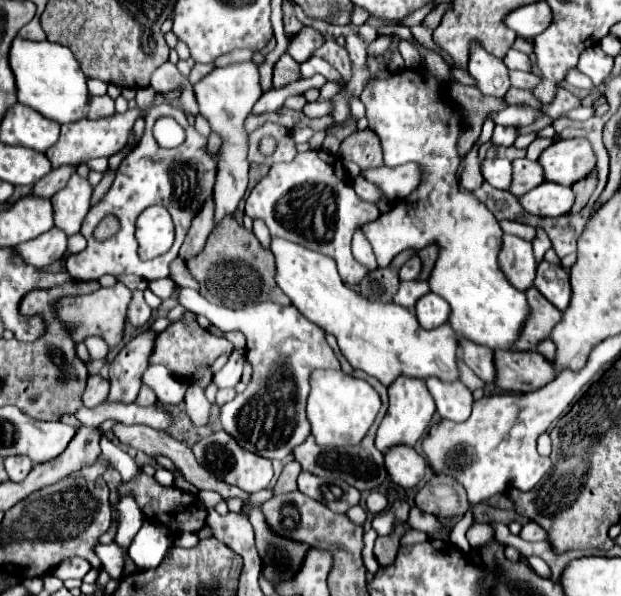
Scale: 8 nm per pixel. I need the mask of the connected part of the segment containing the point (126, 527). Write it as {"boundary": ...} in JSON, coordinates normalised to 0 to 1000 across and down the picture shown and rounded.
{"boundary":[[[205,829],[195,842],[192,842],[192,859],[195,859],[195,872],[192,872],[192,889],[185,899],[185,909],[198,919],[205,919],[214,906],[214,899],[224,893],[227,879],[230,879],[230,862],[214,836],[214,829]]]}

